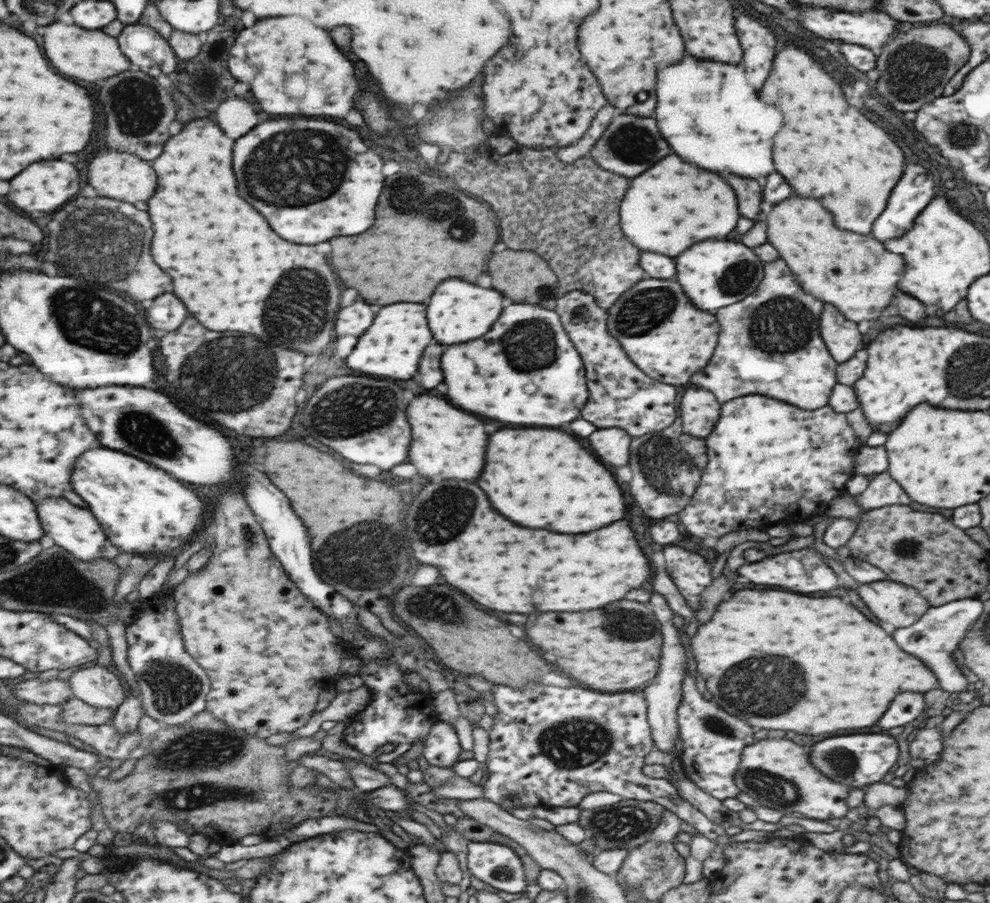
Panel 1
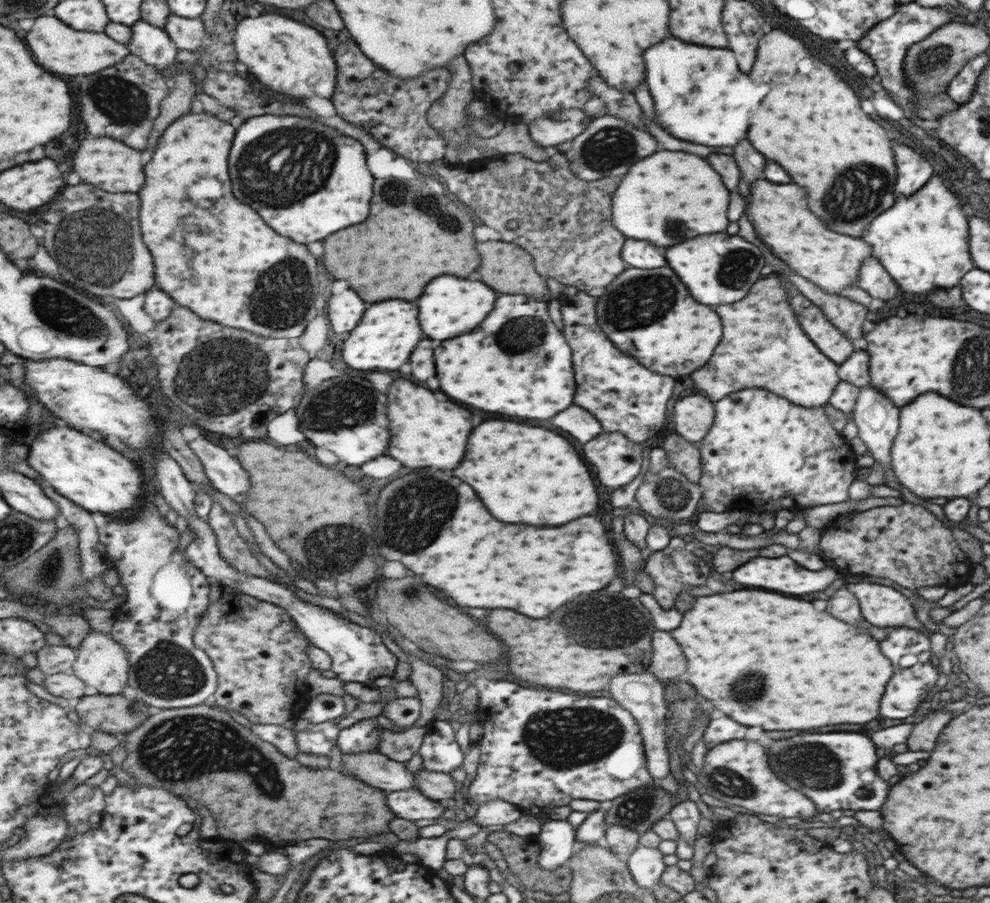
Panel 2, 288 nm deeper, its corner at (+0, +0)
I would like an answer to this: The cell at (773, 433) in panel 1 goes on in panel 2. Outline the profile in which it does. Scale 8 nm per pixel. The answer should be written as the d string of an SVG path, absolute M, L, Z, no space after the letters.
M739 390L737 394L729 394L729 398L723 398L721 402L717 402L717 426L713 426L713 430L709 430L709 438L703 438L699 444L697 444L699 452L701 452L701 478L699 478L699 484L701 488L705 490L705 498L703 498L703 508L697 508L701 512L715 512L715 514L723 514L723 512L729 512L731 506L737 504L735 498L739 500L753 500L755 496L759 500L765 500L765 492L767 494L783 494L779 498L789 498L793 502L793 506L821 506L821 504L835 504L835 502L843 502L847 500L847 488L851 486L853 478L855 478L855 472L857 472L857 462L855 462L855 454L851 454L847 442L831 428L829 420L827 420L827 414L825 414L825 408L801 408L801 406L795 406L791 402L787 402L785 398L779 398L767 390Z

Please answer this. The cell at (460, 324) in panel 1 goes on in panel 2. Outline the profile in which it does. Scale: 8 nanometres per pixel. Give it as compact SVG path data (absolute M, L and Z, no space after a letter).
M453 276L433 278L429 290L425 290L425 298L417 298L417 306L421 306L421 326L425 326L425 334L431 340L447 340L473 330L489 314L493 302L495 292L489 286L477 280L471 282Z

